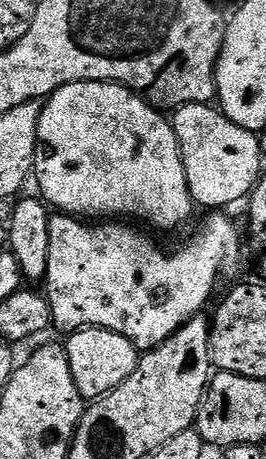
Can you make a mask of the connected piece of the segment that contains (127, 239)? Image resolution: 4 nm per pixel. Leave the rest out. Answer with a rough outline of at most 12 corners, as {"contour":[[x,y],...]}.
{"contour":[[225,213],[165,259],[137,225],[50,218],[58,332],[152,351],[241,259]]}

